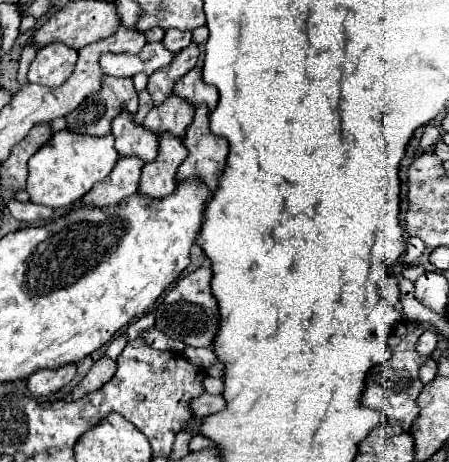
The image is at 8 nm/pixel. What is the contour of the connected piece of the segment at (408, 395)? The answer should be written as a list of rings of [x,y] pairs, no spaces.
[[[402,321],[400,325],[396,325],[398,331],[402,331],[402,339],[396,339],[396,345],[392,347],[392,361],[376,365],[374,369],[368,371],[366,377],[366,389],[362,395],[362,405],[372,407],[372,409],[380,409],[386,415],[386,429],[388,431],[402,431],[408,433],[412,427],[412,421],[418,417],[418,395],[424,387],[424,383],[418,377],[418,369],[422,367],[422,363],[426,361],[424,357],[420,357],[414,349],[418,337],[424,333],[424,327],[420,323],[412,323],[412,321]]]

